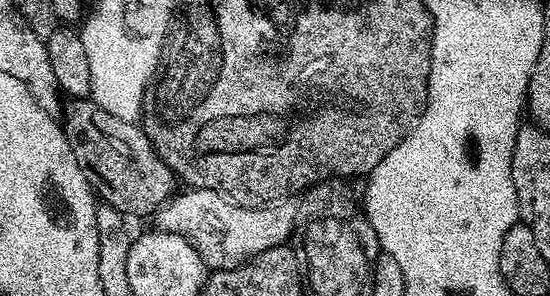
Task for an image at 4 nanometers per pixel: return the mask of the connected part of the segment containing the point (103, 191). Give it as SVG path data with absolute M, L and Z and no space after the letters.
M83 100L71 111L66 111L67 122L62 123L63 133L66 134L73 156L77 164L89 175L89 181L98 197L104 203L117 208L120 214L151 214L154 215L159 207L171 199L176 193L175 174L166 157L156 150L156 146L147 137L146 131L139 122L121 120L118 116L112 116L105 112L93 100Z

